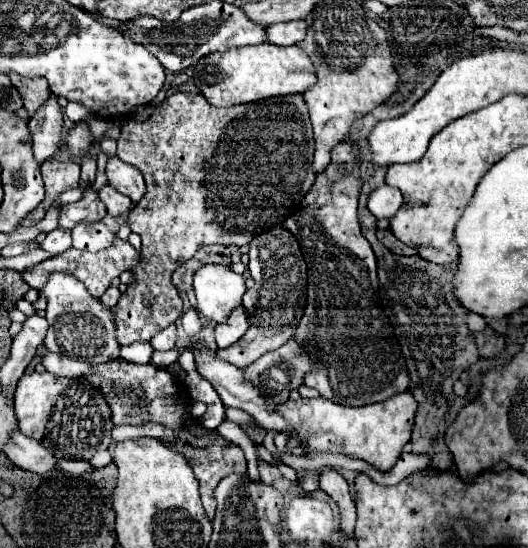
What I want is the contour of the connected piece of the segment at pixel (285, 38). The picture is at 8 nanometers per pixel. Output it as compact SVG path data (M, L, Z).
M289 21L289 23L273 23L265 27L267 43L273 45L295 45L305 37L305 23L303 21Z

